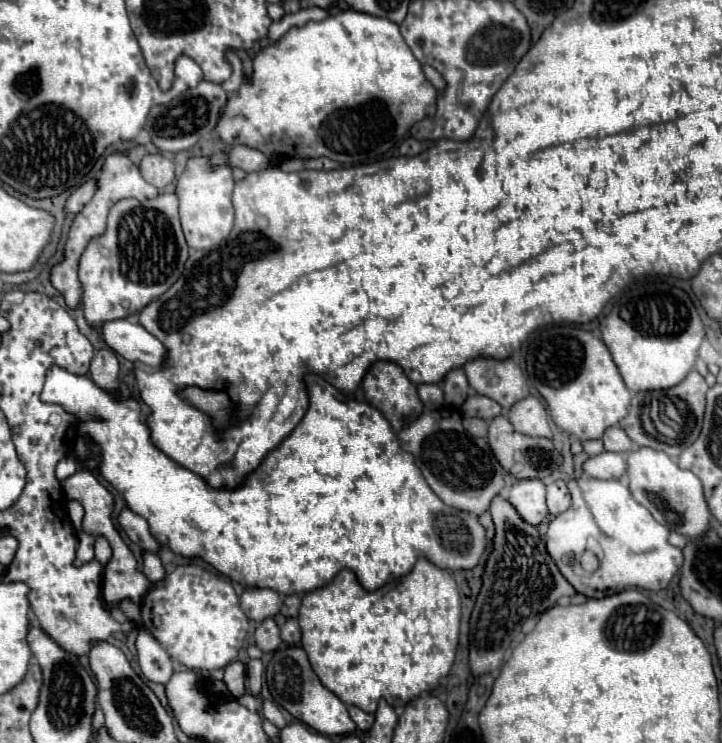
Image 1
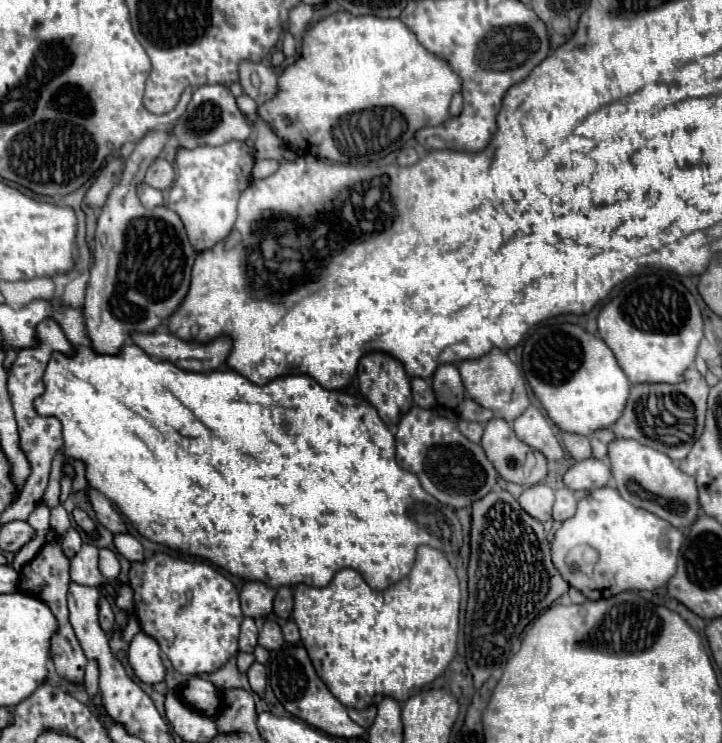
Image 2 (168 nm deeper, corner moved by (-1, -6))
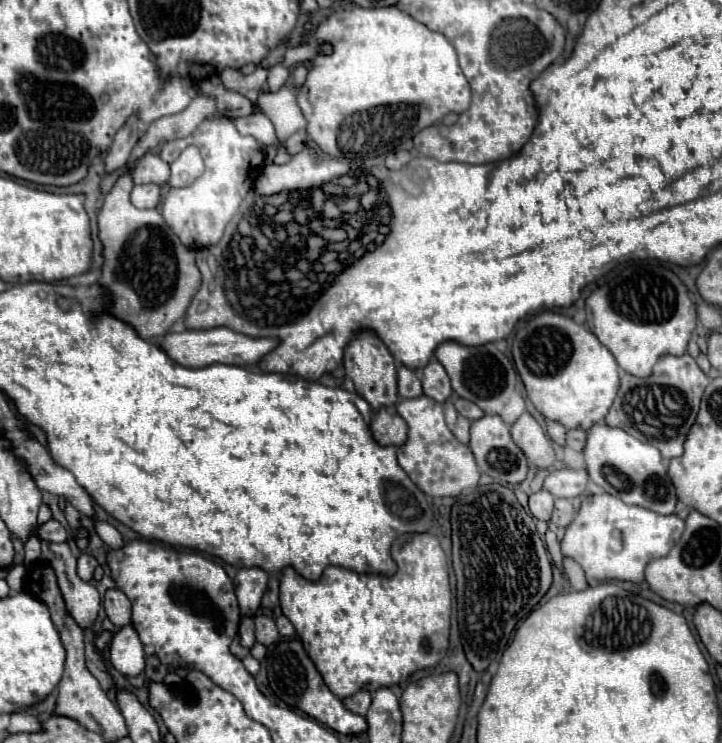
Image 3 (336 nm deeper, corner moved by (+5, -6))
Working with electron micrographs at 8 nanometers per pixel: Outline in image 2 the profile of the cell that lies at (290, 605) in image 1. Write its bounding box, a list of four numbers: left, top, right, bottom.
[274,587,292,619]

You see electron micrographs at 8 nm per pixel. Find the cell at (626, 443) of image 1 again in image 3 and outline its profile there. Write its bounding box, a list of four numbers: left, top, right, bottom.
[566,429,586,451]

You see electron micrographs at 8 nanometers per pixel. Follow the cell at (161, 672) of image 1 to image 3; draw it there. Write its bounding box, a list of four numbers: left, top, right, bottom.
[110,625,146,677]

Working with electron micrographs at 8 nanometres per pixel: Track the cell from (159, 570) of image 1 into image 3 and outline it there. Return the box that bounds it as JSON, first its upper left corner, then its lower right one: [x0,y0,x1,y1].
[96,521,124,549]

